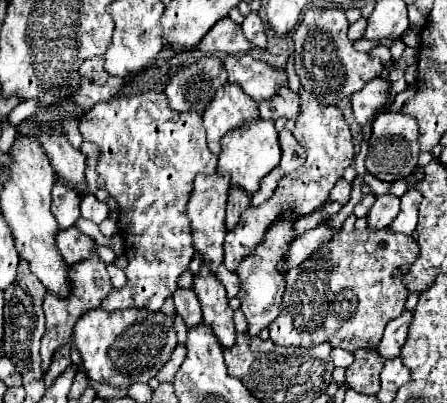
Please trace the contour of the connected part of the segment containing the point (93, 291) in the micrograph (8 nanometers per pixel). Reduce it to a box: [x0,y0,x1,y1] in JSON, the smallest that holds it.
[40,252,114,374]

